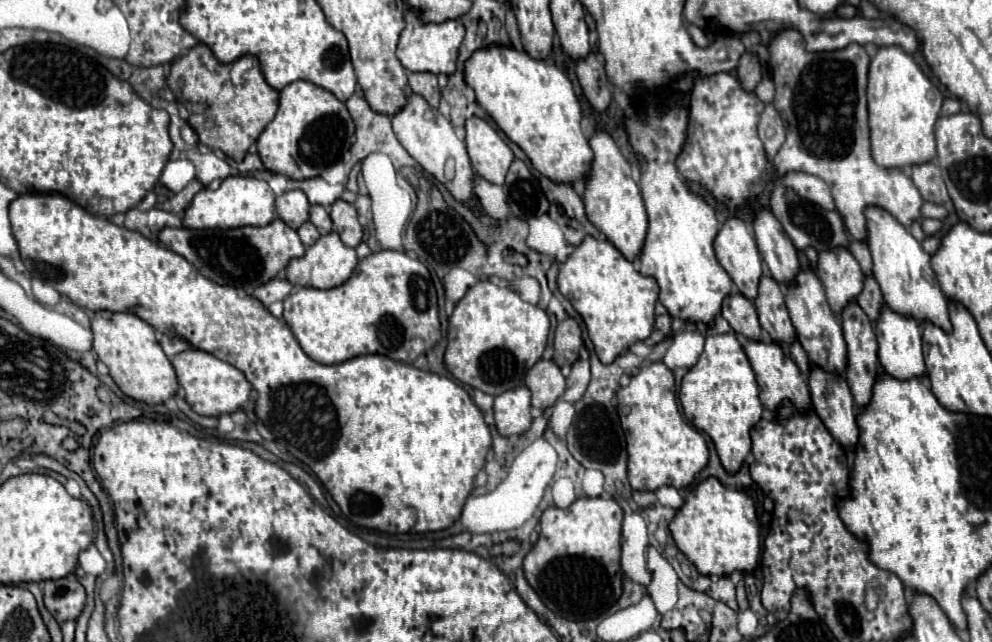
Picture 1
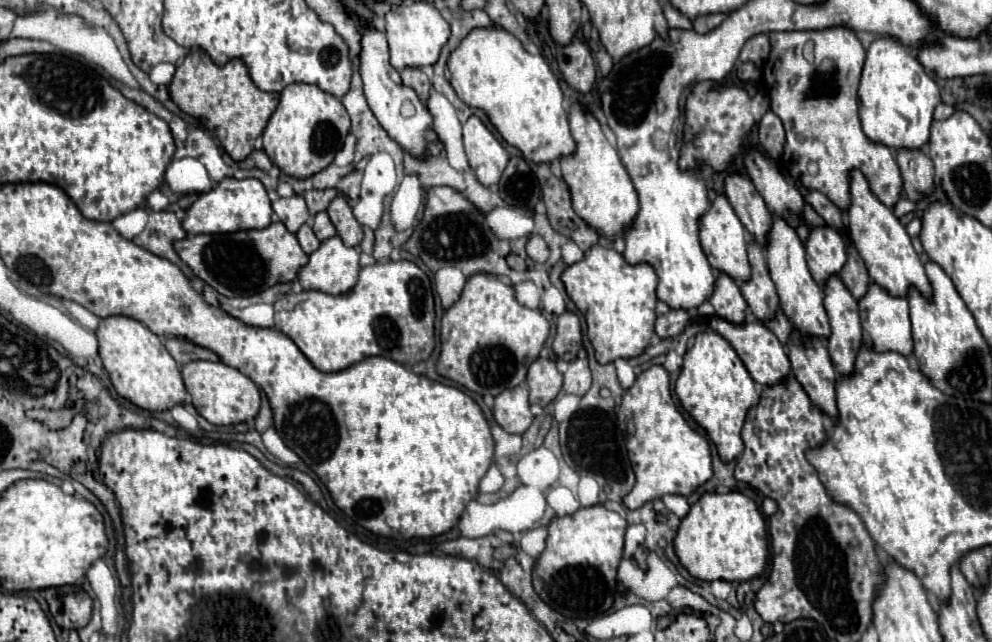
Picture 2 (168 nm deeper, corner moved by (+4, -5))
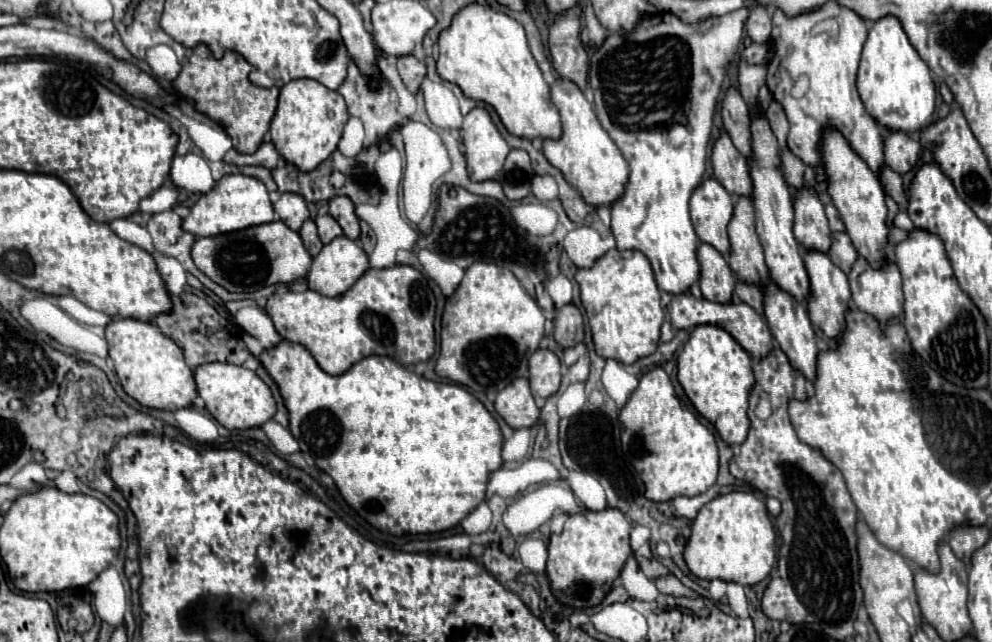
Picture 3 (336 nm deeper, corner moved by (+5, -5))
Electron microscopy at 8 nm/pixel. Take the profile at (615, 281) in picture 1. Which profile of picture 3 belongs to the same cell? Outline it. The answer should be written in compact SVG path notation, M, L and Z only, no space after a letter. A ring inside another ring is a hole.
M609 250L595 266L577 270L575 280L581 288L595 350L603 358L613 358L623 364L633 364L657 350L659 328L665 320L661 294L653 278L651 264L637 250Z

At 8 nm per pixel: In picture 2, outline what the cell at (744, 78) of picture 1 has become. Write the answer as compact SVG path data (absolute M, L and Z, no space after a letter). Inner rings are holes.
M758 34L746 42L746 46L740 52L740 60L742 62L764 62L764 58L768 58L768 54L770 54L768 34Z

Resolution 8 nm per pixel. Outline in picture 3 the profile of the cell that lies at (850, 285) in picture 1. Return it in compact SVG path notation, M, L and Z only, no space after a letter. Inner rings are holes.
M795 188L793 204L793 232L797 242L803 248L827 252L827 246L831 246L831 230L815 188Z

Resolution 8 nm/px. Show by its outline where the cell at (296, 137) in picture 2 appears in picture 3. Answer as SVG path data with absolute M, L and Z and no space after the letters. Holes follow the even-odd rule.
M299 78L291 80L281 88L279 106L275 118L271 120L271 142L289 164L295 164L299 170L315 170L331 152L337 148L343 126L349 120L345 100L339 92L325 88L317 80Z

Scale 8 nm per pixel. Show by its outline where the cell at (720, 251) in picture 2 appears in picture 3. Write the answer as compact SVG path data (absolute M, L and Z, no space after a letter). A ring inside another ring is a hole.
M707 178L693 190L689 208L697 238L715 246L721 254L729 254L727 222L733 214L731 194L715 178Z

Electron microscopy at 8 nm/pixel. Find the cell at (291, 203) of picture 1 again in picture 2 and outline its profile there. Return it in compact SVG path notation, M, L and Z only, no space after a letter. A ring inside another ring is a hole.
M294 194L290 198L280 198L276 202L272 202L272 208L278 216L278 220L290 230L290 232L296 232L302 224L308 222L310 214L308 214L308 208L306 208L306 202L300 194Z

